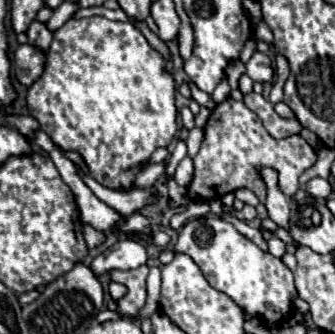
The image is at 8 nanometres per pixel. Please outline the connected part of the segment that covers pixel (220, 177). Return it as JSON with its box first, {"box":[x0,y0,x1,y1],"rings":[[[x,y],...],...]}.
{"box":[187,98,317,202],"rings":[[[233,98],[217,104],[205,124],[205,138],[199,154],[193,158],[195,174],[191,184],[187,186],[187,196],[203,202],[219,200],[229,192],[239,188],[249,188],[257,194],[261,202],[265,202],[265,186],[257,176],[259,166],[271,166],[279,172],[279,186],[287,196],[293,196],[299,190],[299,176],[311,168],[317,160],[315,150],[301,138],[289,136],[285,140],[275,140],[263,128],[261,120],[243,104]]]}

